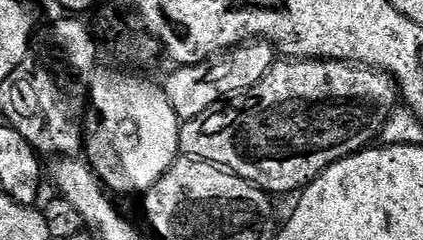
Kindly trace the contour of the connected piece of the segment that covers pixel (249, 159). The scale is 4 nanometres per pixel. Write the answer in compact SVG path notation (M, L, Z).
M283 58L271 65L268 73L255 85L252 91L237 91L234 95L228 96L227 99L222 99L216 105L212 105L204 113L200 113L200 117L185 120L179 129L179 152L191 159L203 159L209 163L215 163L218 167L225 167L227 171L240 176L241 179L248 180L271 196L279 197L278 195L286 195L289 191L298 193L305 189L312 180L317 179L323 171L327 171L336 161L347 159L348 156L355 155L357 151L369 148L381 136L382 124L390 120L390 114L394 112L395 107L399 106L399 103L400 92L394 80L375 68L355 65L341 59Z

